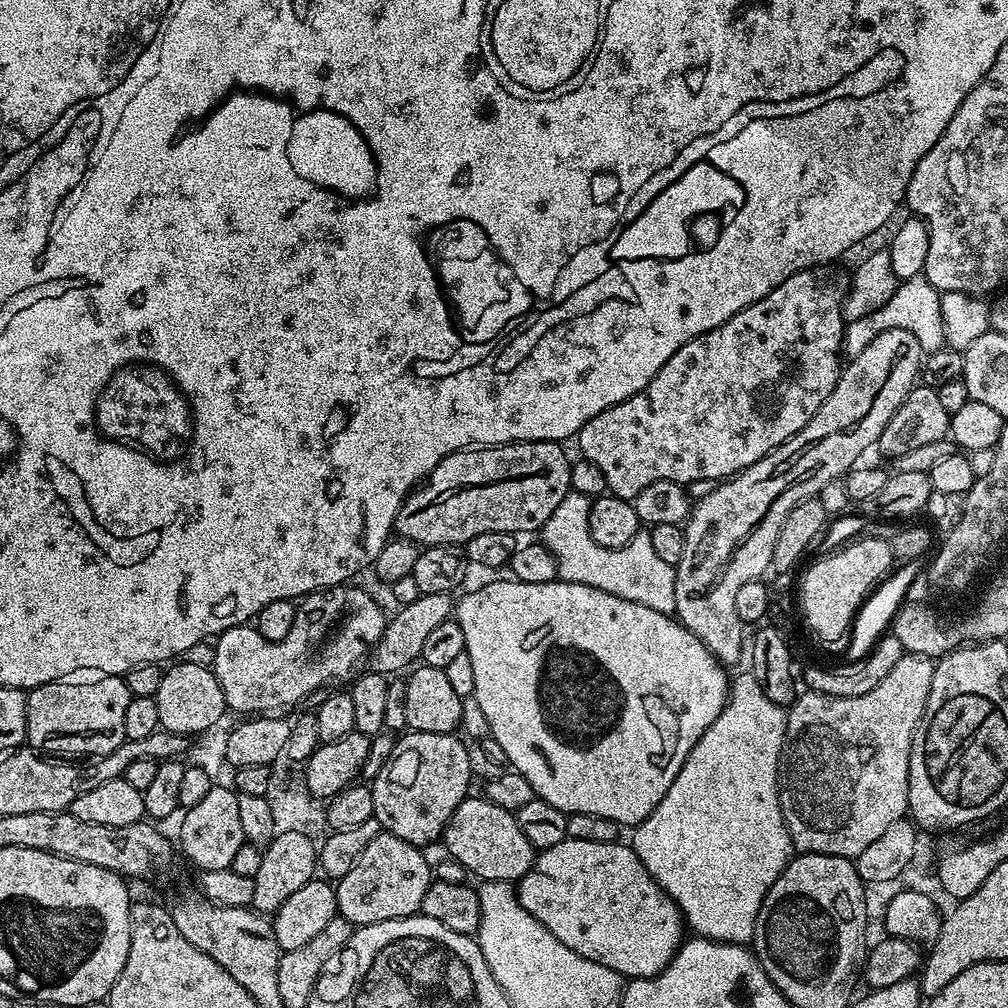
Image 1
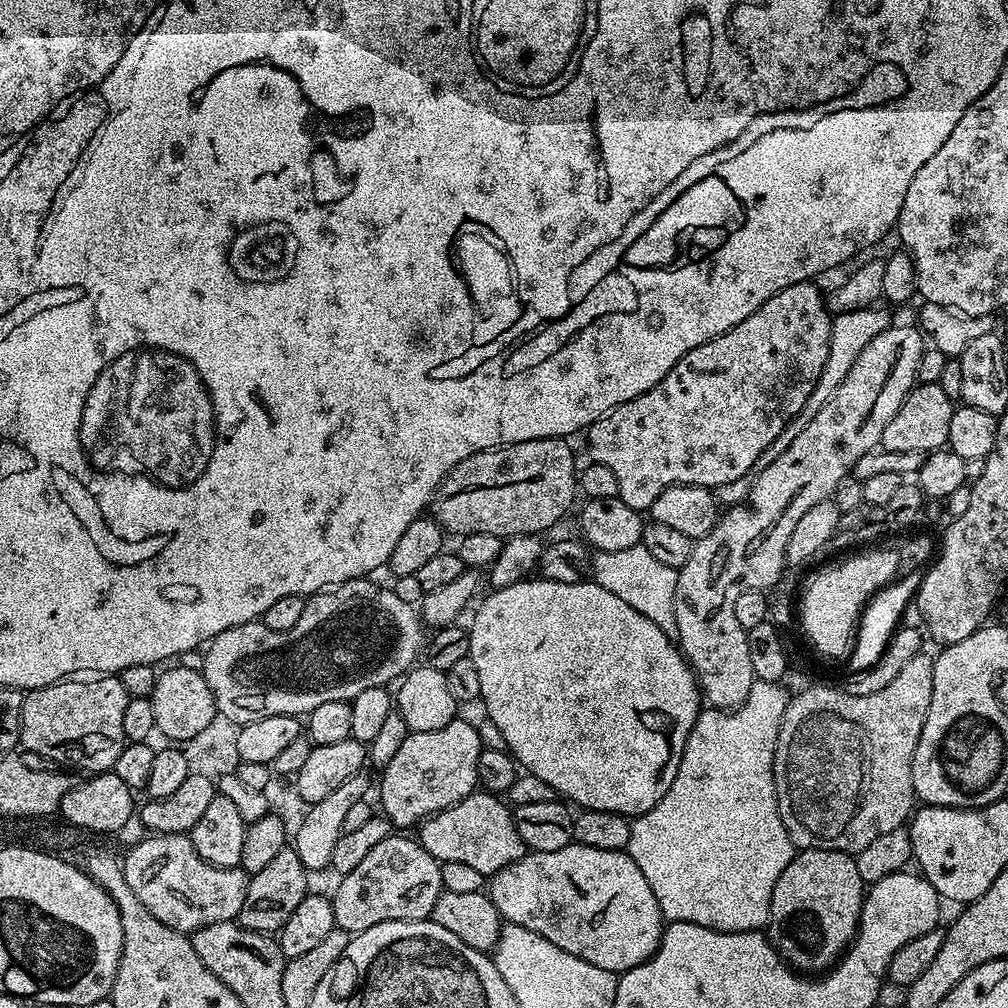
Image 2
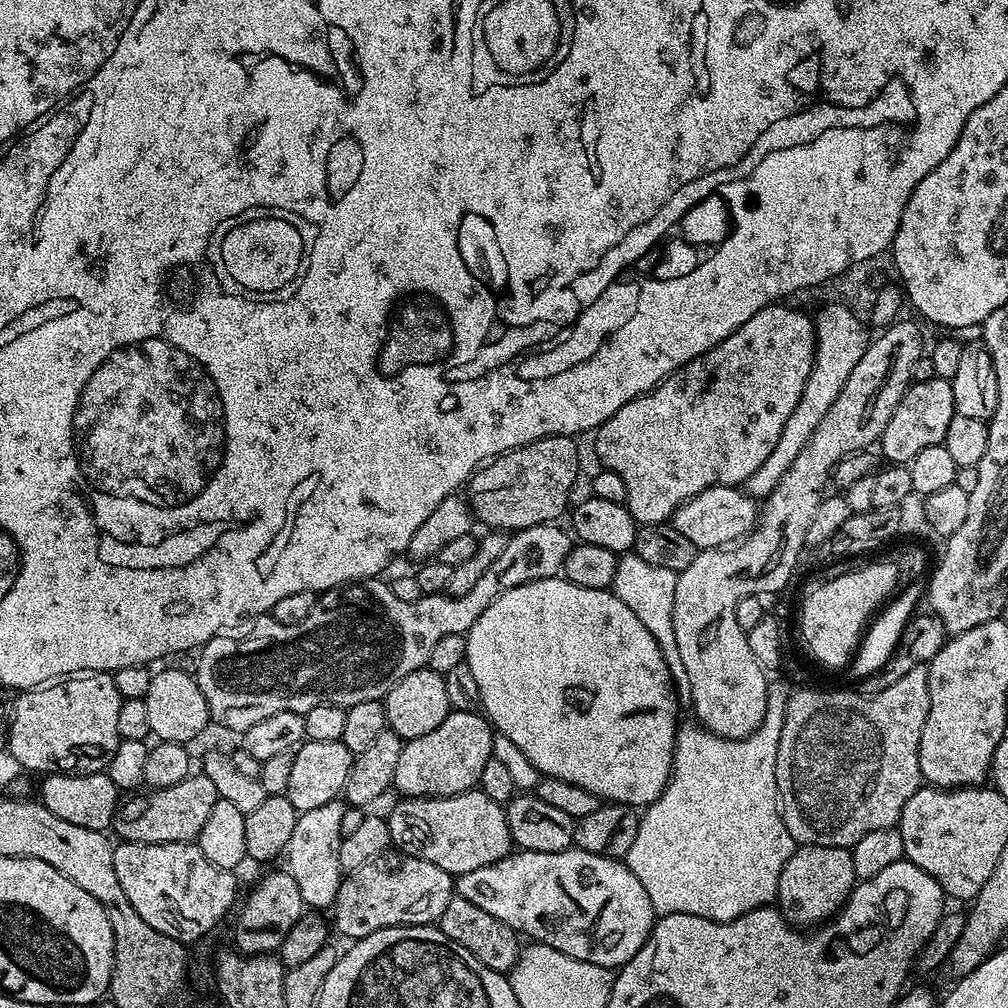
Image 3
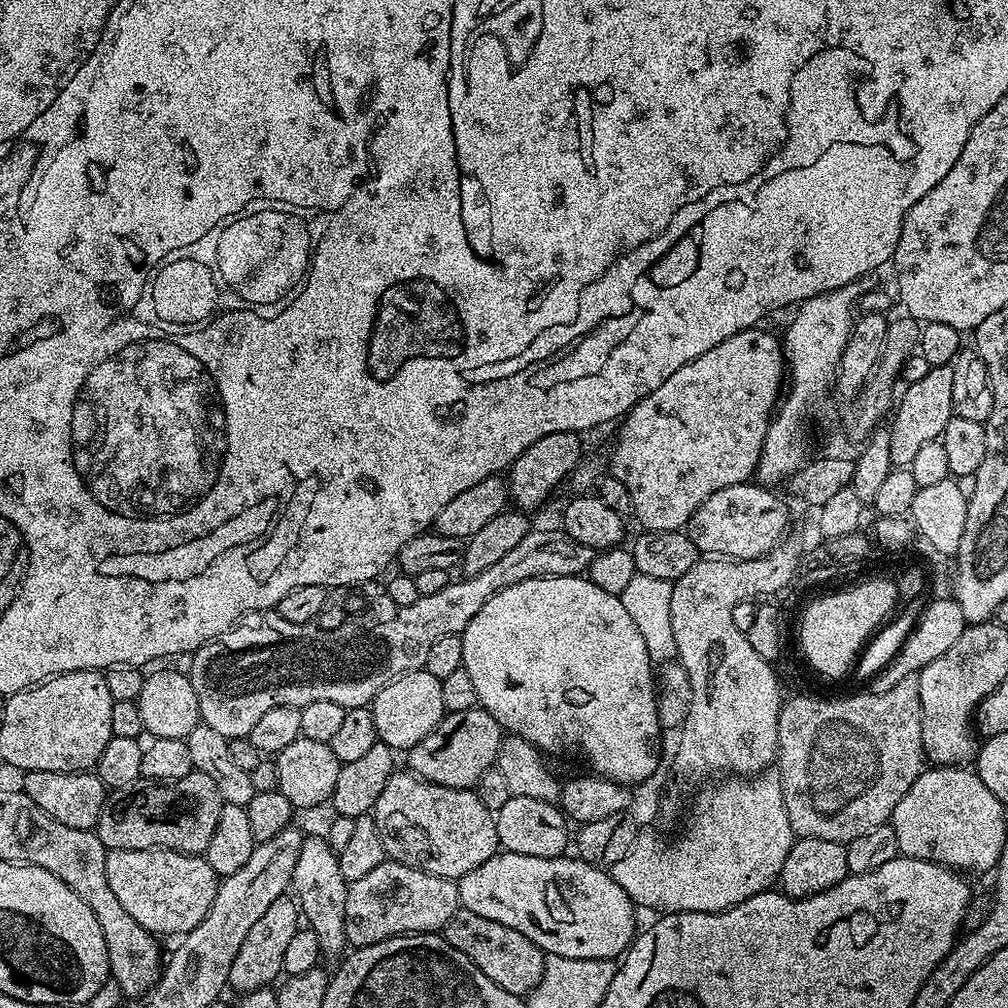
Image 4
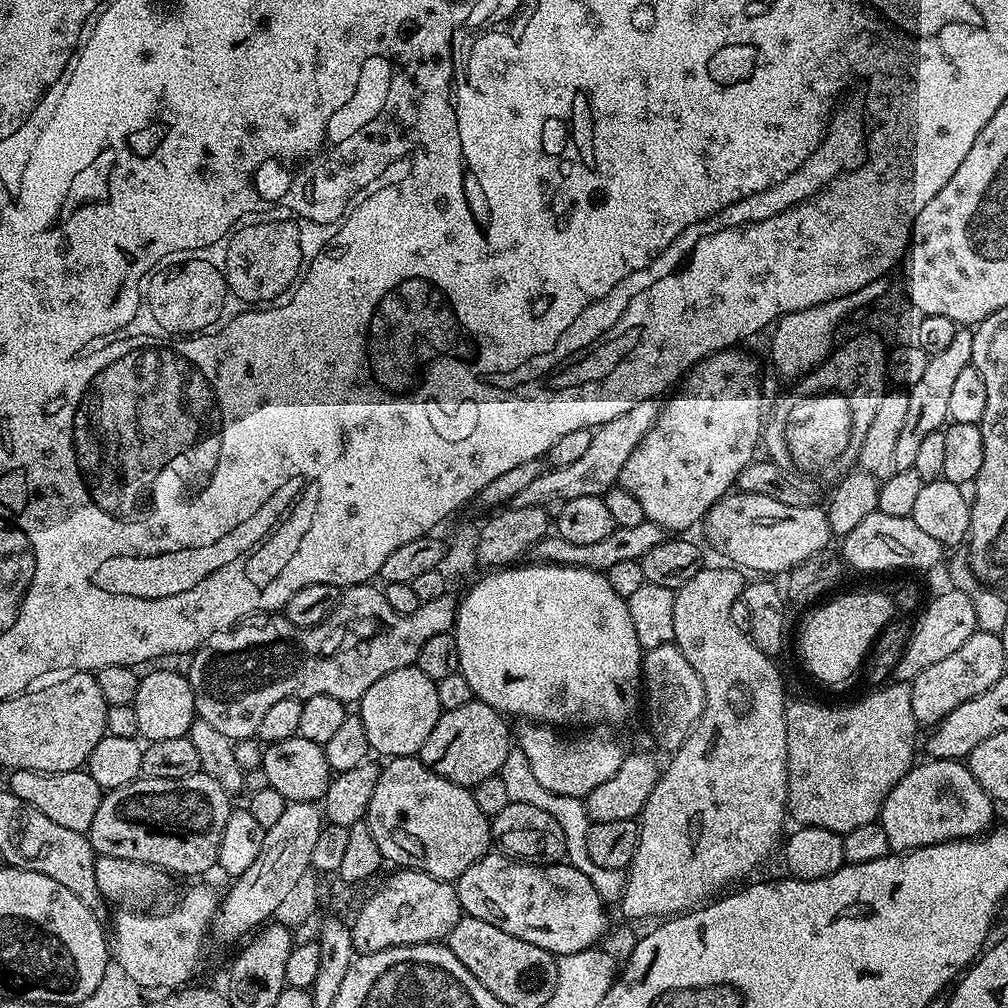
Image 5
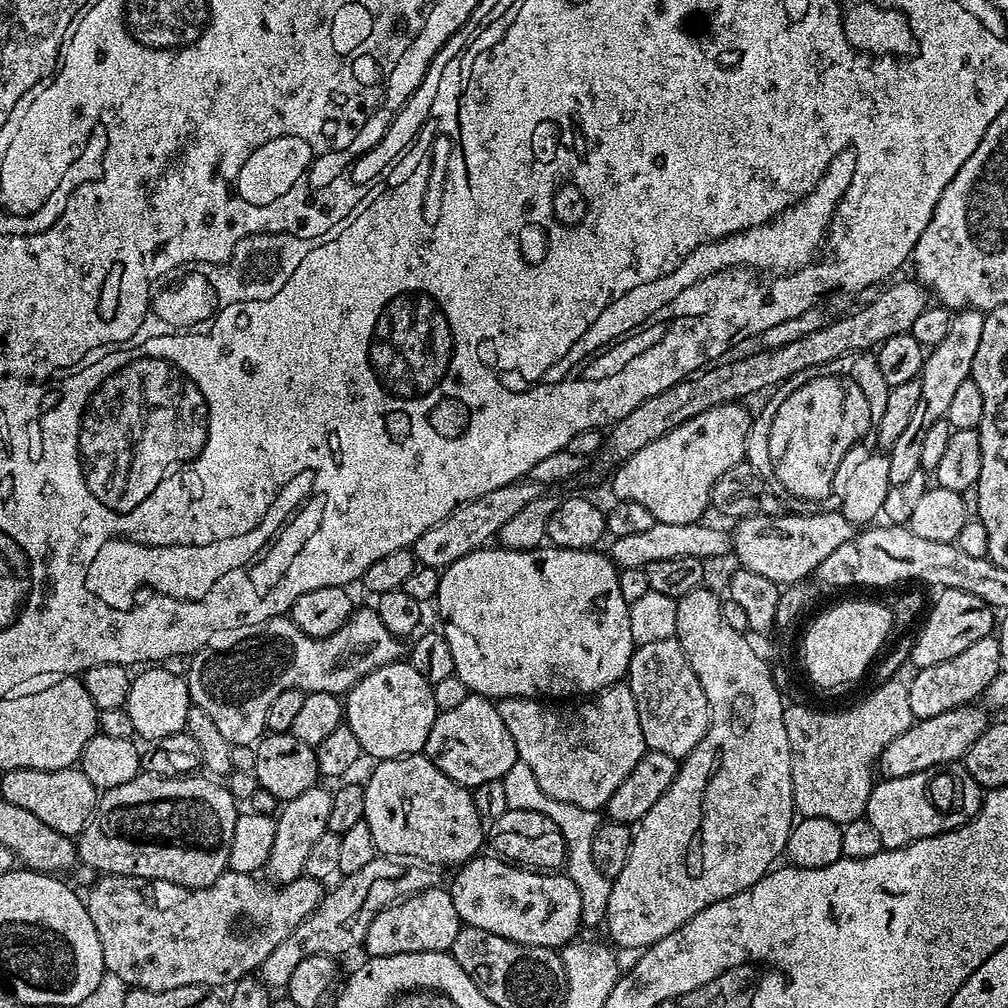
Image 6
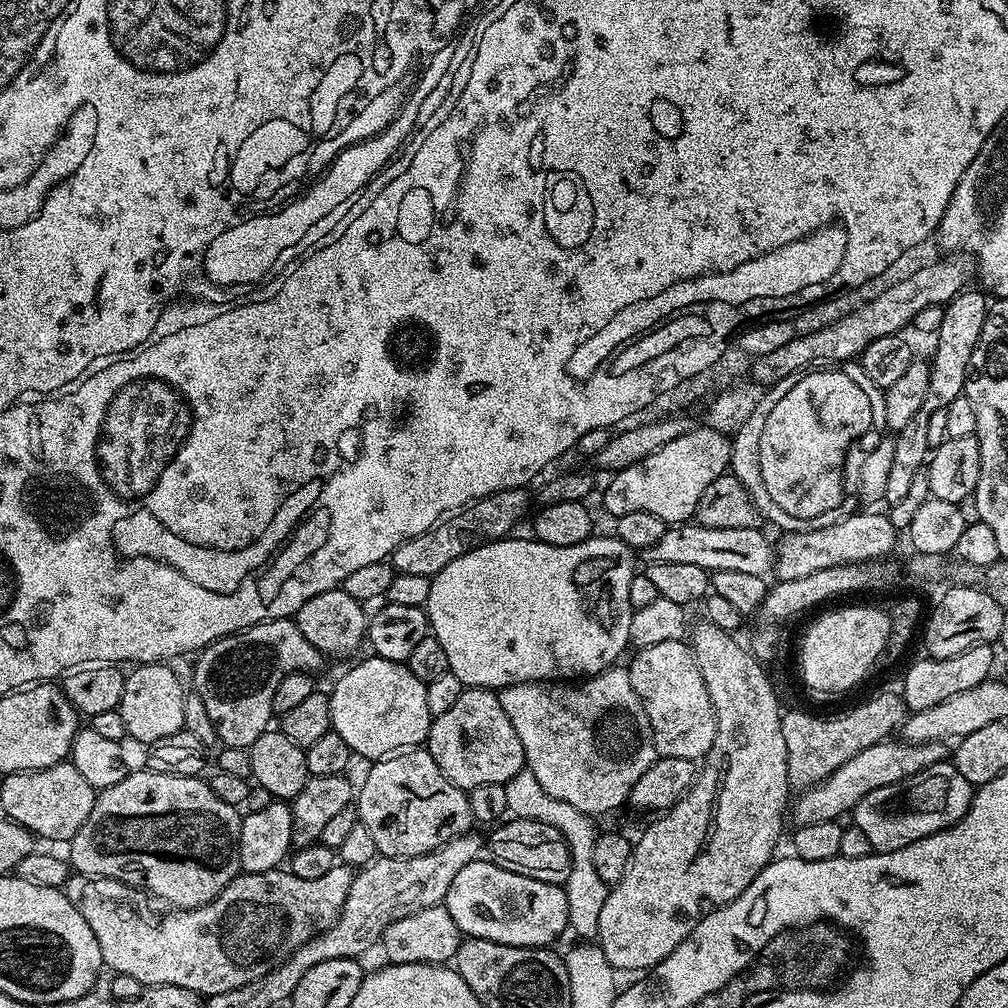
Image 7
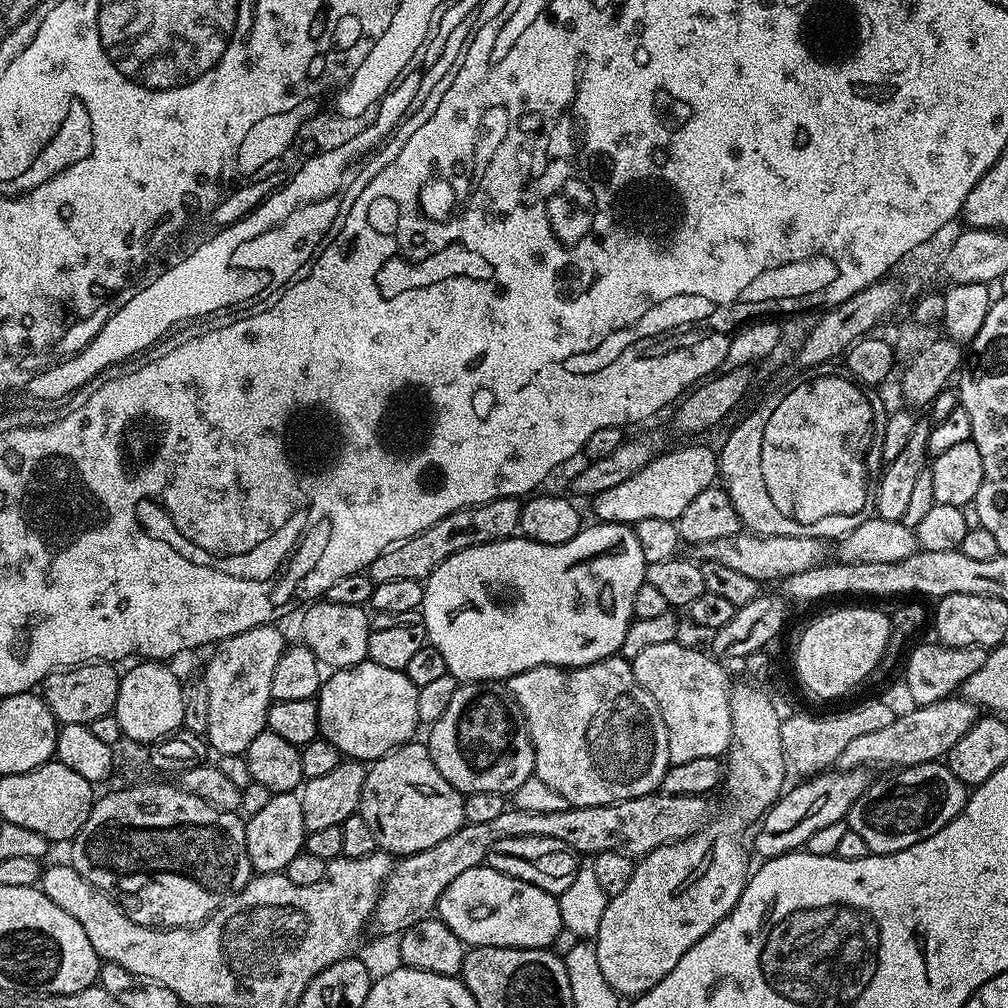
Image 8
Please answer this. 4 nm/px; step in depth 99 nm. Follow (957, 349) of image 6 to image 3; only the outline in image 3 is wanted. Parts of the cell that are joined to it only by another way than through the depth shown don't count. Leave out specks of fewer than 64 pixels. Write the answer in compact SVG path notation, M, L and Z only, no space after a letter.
M932 376L926 382L909 384L894 414L890 414L890 422L886 422L886 430L882 430L878 441L879 455L883 459L885 456L888 464L907 466L914 458L914 454L926 450L926 446L944 443L946 429L950 427L950 418L955 416L957 415L951 380Z

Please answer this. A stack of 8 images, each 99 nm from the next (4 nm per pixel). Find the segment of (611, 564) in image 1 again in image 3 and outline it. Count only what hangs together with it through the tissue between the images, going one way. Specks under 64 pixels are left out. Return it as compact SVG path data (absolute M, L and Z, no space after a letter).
M624 554L617 559L611 591L638 617L638 622L650 630L660 647L662 658L670 666L677 663L676 639L674 638L674 586L678 573L663 566L653 566L634 554Z

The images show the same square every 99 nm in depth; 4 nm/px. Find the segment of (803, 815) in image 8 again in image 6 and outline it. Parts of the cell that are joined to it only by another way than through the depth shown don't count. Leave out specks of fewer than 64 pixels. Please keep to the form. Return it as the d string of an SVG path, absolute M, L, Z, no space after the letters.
M961 706L946 710L946 714L934 714L934 718L916 720L905 732L898 734L898 738L894 738L894 742L890 742L890 746L886 746L886 750L882 752L878 761L879 771L884 771L883 775L887 778L906 778L910 774L918 774L922 770L952 766L963 761L970 746L974 746L974 742L978 742L978 738L987 730L990 723L990 717L982 709L976 707Z

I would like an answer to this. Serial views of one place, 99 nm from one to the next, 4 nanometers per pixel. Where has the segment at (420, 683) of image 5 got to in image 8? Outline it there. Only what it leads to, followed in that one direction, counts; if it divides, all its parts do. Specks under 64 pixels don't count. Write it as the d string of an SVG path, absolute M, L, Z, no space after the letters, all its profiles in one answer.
M365 660L363 664L355 664L349 668L337 668L332 676L323 681L318 695L315 697L318 706L318 726L320 736L334 742L338 746L341 757L371 762L381 760L387 752L401 748L413 739L416 728L421 727L418 718L418 688L410 682L403 670L390 670L386 666L378 666L373 660Z

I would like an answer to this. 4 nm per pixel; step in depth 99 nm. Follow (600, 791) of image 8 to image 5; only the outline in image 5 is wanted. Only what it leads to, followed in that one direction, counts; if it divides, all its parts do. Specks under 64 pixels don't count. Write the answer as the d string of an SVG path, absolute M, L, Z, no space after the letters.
M539 722L521 723L520 733L515 733L515 743L526 754L530 771L538 778L540 786L560 797L577 796L583 798L618 771L626 755L623 748L608 732L600 730L561 730Z

